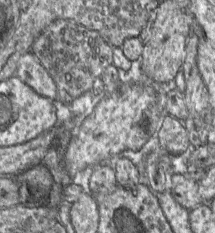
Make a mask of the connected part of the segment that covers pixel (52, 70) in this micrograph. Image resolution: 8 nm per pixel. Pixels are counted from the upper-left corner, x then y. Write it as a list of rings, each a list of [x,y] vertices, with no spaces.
[[[58,19],[47,26],[33,42],[31,52],[56,84],[55,103],[69,104],[90,91],[94,80],[100,78],[106,67],[113,65],[113,47],[96,31],[68,19]]]

